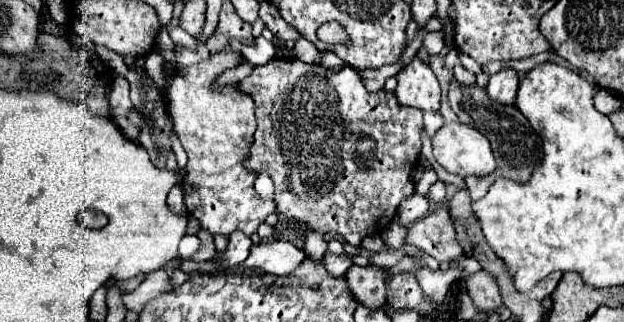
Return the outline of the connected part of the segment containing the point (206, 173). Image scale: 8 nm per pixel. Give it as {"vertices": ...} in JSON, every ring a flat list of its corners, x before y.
{"vertices":[[211,53,207,63,191,65,181,69,181,75,167,77,167,111,173,119,175,133,189,157,187,175,183,179,183,201,187,213,199,219,201,227,209,233,229,235,243,231,245,235,257,233,259,225,275,211,273,201,261,199,253,183,255,173,245,171,241,161,245,159,247,147,255,133,255,105,249,95,243,95,235,85,225,87,217,93,211,91,213,81,225,71,239,65,237,53]]}

